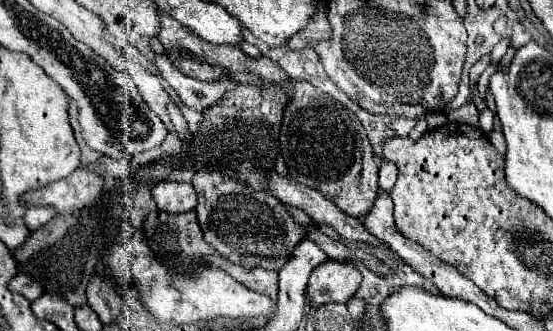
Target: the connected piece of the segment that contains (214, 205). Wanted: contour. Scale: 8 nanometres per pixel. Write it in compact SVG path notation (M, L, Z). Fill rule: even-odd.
M201 170L193 176L193 186L197 192L197 220L201 230L205 232L205 242L219 250L223 256L231 258L235 264L243 264L245 268L265 268L265 270L281 270L287 258L293 254L295 246L305 238L305 228L295 224L293 216L267 192L253 192L249 186L239 184L235 178L223 178L219 172Z

